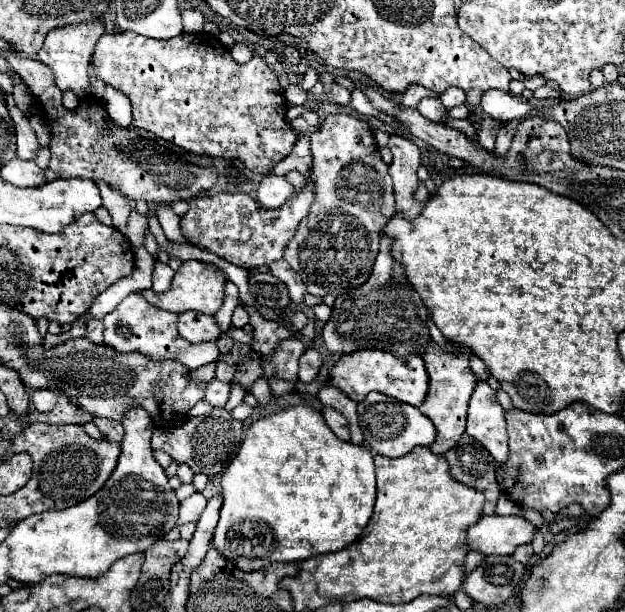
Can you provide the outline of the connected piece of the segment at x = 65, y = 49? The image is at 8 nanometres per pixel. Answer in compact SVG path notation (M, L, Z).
M93 18L85 24L67 24L65 28L55 28L47 34L43 48L39 50L39 60L47 64L55 74L55 84L65 92L73 90L79 98L89 96L89 62L95 50L97 40L105 34L105 22L101 18Z

